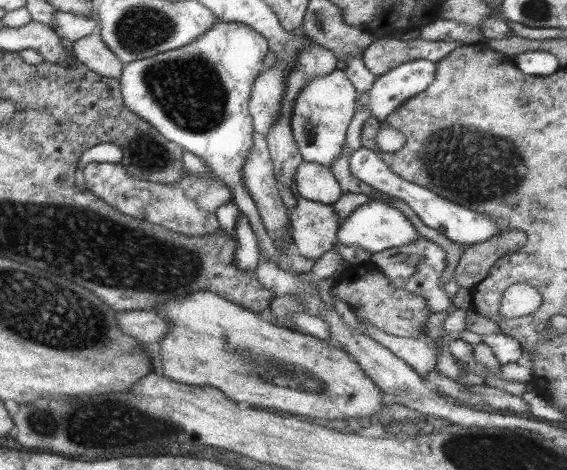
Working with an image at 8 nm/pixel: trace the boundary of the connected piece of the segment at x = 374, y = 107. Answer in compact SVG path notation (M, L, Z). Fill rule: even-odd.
M424 59L409 60L395 67L390 72L376 77L372 81L371 87L363 93L357 94L355 98L355 111L359 108L367 108L369 116L375 118L378 124L382 123L391 112L394 112L408 98L426 90L426 87L434 79L434 64Z

